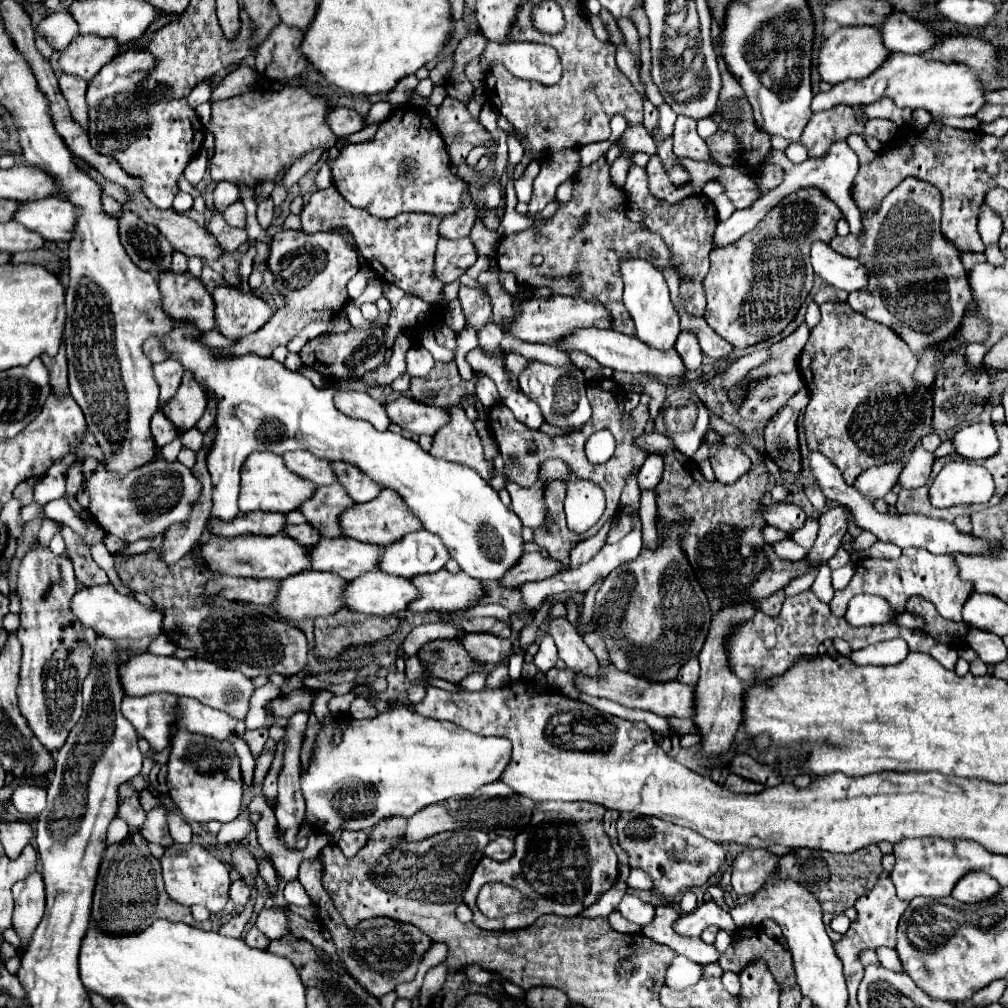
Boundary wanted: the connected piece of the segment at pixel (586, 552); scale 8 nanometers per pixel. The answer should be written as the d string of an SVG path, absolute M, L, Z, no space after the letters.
M610 520L600 528L600 532L596 536L590 536L582 542L578 542L572 550L570 550L570 568L576 568L584 562L588 562L592 556L596 556L596 552L606 544L606 536L608 536L608 530L610 530Z

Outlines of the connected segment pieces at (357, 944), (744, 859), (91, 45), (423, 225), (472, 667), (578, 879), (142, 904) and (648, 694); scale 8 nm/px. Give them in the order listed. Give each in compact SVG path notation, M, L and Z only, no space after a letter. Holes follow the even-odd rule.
M318 858L302 860L298 880L306 888L306 892L312 896L312 900L316 902L318 920L332 934L338 956L342 958L344 966L348 968L348 972L352 974L352 978L356 982L360 982L370 994L380 998L380 996L392 992L398 984L414 980L418 964L422 962L424 954L432 946L432 940L428 936L424 936L424 932L420 928L406 924L406 922L392 920L392 918L370 918L370 920L362 920L354 930L350 930L346 926L346 922L340 918L340 912L334 908L332 898L322 888L322 864Z
M746 848L742 854L738 854L738 858L734 860L732 864L732 890L738 894L738 896L744 896L744 894L756 894L762 886L764 886L764 880L768 876L774 874L774 870L778 868L778 858L766 850L754 850L754 848Z
M76 36L62 52L60 68L66 74L74 74L90 82L104 64L108 64L120 50L116 38L100 36Z
M326 188L320 192L314 192L304 206L304 212L300 216L302 228L308 234L314 234L318 230L330 230L334 226L346 226L350 228L360 254L366 258L368 266L376 272L376 276L384 278L388 284L394 284L424 302L428 302L434 310L434 314L442 314L442 290L444 282L438 282L434 278L434 252L436 242L440 238L438 228L442 218L424 213L402 213L396 216L396 220L380 220L372 214L350 206L336 188ZM380 264L386 270L380 270Z
M452 640L428 642L418 656L428 664L428 676L448 682L460 682L470 672L484 668L482 664L472 664L468 656L464 656L464 648L460 648L460 644L452 644Z
M540 802L524 832L516 836L516 852L506 862L484 862L476 866L472 880L464 892L466 906L474 912L474 924L482 930L510 932L532 926L544 914L580 916L588 906L600 900L618 878L618 860L612 850L610 838L602 828L604 808L584 802ZM488 882L502 882L524 892L536 908L526 914L504 918L486 918L478 906L476 896Z
M130 834L122 842L110 844L108 852L104 854L96 890L94 890L94 904L92 904L92 920L98 926L100 932L112 934L112 936L124 936L124 934L138 934L146 930L154 920L164 918L170 922L184 922L188 926L200 926L194 918L188 906L182 906L164 890L162 882L162 868L160 860L154 858L148 850L148 858L142 860L128 860L122 858L122 848L148 848L148 842L140 834Z
M614 666L610 668L600 668L604 672L604 680L584 680L584 676L576 676L578 682L578 690L590 696L600 696L600 698L608 698L612 702L618 702L626 708L640 708L640 710L648 710L654 712L662 718L694 718L696 710L694 710L694 686L686 686L678 680L668 682L668 684L660 684L660 682L648 682L648 680L640 680L628 672L620 672Z

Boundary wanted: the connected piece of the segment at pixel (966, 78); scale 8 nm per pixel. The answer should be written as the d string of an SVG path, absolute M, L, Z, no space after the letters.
M890 54L890 58L884 62L880 70L876 70L872 76L864 80L846 80L828 92L820 92L812 98L812 110L828 110L836 104L848 104L848 106L858 106L858 104L872 104L880 98L892 98L900 108L924 108L932 114L932 123L924 130L926 138L933 139L940 132L940 122L936 118L942 116L976 116L978 110L986 104L984 90L980 84L978 74L964 66L964 64L944 64L944 62L934 62L926 60L922 56L910 56L910 54Z

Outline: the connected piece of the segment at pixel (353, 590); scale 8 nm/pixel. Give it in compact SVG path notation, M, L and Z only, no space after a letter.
M368 572L368 576L360 576L360 580L352 580L344 592L346 608L364 612L364 614L378 614L378 616L398 614L418 598L420 598L420 592L408 578L386 574L386 572Z

